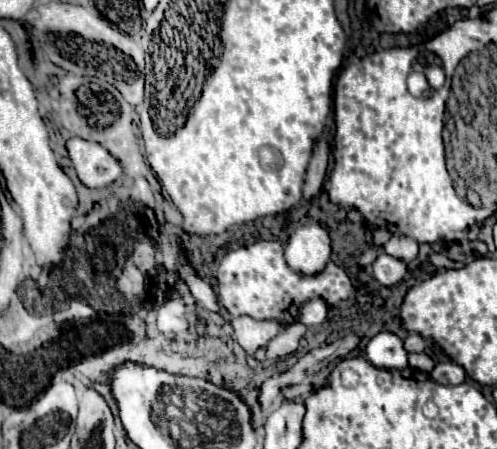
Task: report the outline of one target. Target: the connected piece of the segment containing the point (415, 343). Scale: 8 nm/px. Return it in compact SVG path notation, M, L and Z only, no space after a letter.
M410 333L406 339L404 339L404 349L408 351L408 353L422 353L424 351L424 339L420 337L420 335L416 335L416 333Z

